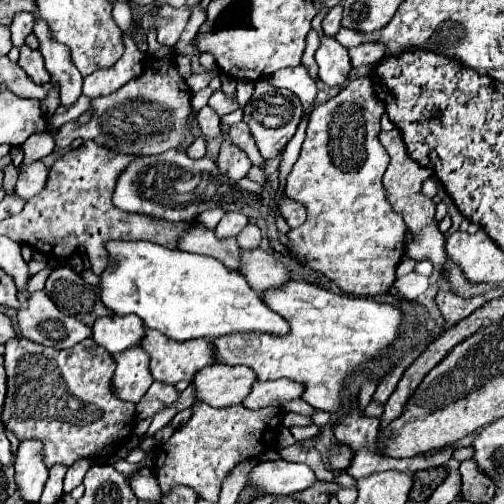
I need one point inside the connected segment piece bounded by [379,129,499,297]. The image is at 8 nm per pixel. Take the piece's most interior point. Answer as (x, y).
(403, 179)

